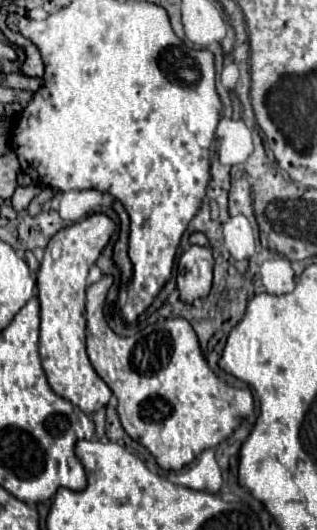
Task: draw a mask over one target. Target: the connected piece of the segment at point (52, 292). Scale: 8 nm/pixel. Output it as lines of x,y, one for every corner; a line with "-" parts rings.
90,214
86,220
62,228
54,234
44,250
36,274
36,288
40,300
40,358
52,390
76,404
82,412
92,414
102,410
112,392
92,368
86,356
86,318
84,292
90,266
98,260
102,248
114,234
114,222
106,214

